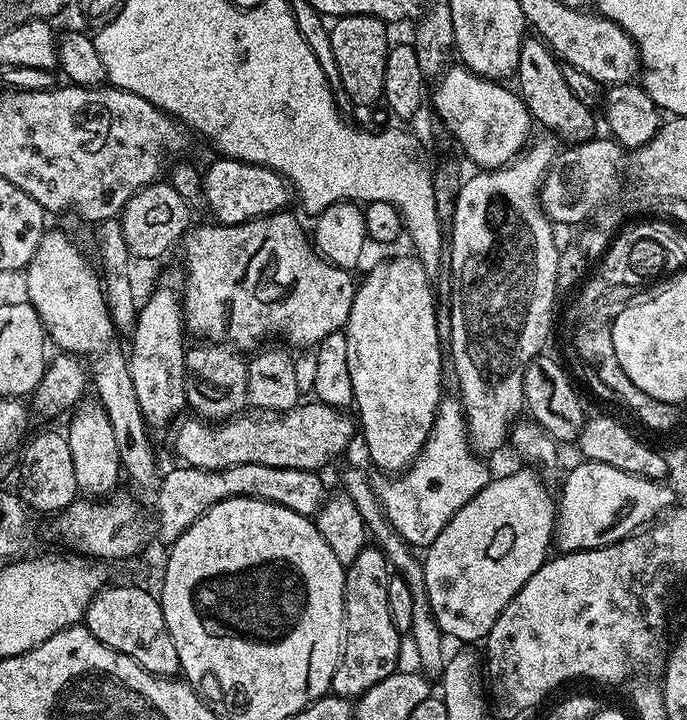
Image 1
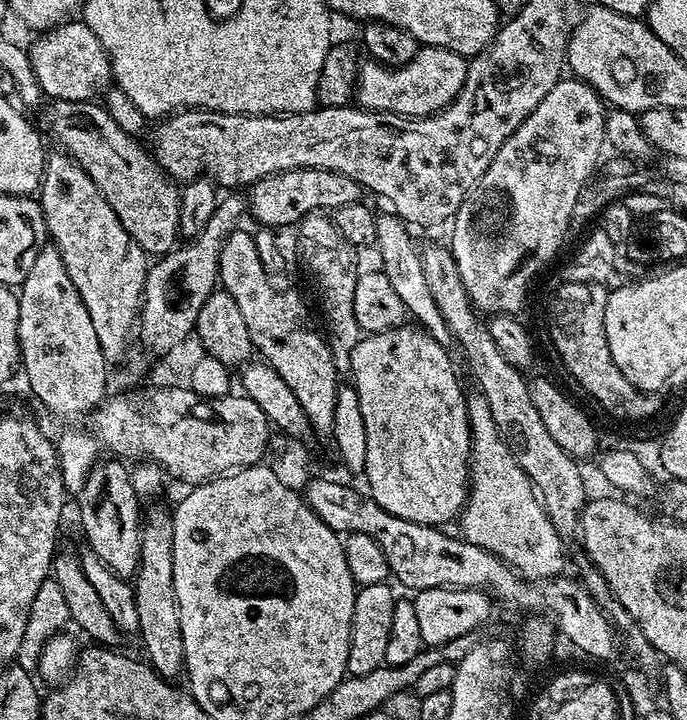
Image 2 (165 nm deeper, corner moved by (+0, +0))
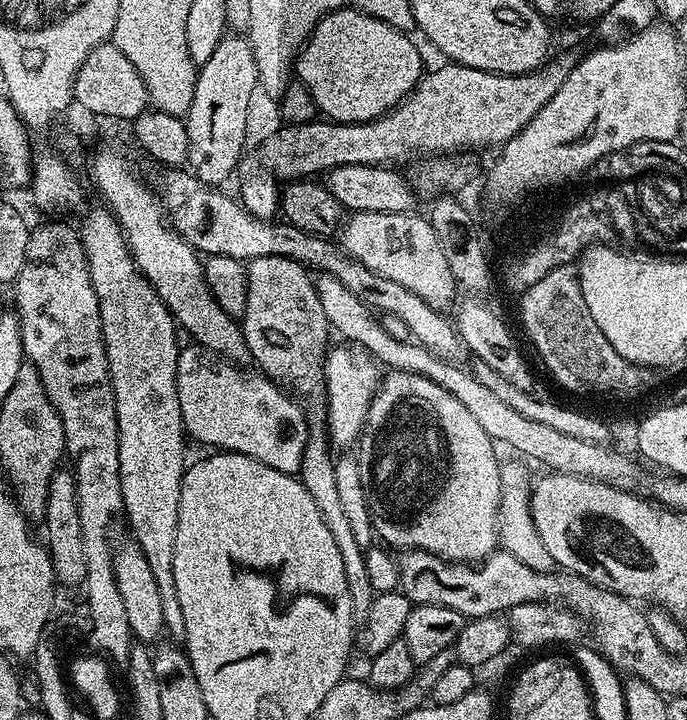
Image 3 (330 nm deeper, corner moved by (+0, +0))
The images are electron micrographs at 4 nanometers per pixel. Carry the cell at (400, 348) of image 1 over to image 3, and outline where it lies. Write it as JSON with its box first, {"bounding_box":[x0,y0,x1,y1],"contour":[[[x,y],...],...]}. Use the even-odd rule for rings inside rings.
{"bounding_box":[358,372,501,564],"contour":[[[409,372],[387,373],[388,377],[379,381],[376,396],[372,399],[372,405],[368,416],[364,419],[364,427],[358,437],[360,452],[360,473],[368,499],[368,509],[372,515],[372,530],[377,537],[380,536],[385,545],[392,550],[411,550],[417,548],[423,552],[429,552],[435,556],[441,556],[444,560],[450,560],[453,564],[471,564],[484,560],[498,548],[498,525],[500,523],[500,470],[501,461],[496,461],[497,445],[488,437],[486,430],[478,426],[478,421],[471,416],[470,410],[450,394],[450,390],[442,390],[438,382],[430,382],[430,378],[422,378],[418,374]]]}

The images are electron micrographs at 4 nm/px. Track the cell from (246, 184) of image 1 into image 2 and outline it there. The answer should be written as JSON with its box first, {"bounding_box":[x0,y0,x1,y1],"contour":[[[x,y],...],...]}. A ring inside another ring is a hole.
{"bounding_box":[246,168,362,230],"contour":[[[295,168],[263,176],[246,192],[246,208],[257,220],[256,224],[273,230],[281,230],[287,224],[299,225],[304,216],[321,210],[335,210],[355,204],[361,199],[362,189],[354,178],[330,170]]]}

